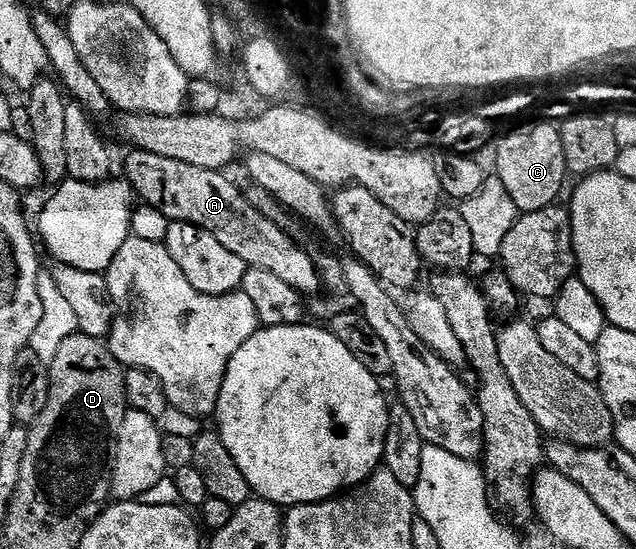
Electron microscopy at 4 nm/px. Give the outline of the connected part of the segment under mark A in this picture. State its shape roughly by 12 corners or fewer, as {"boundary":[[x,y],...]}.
{"boundary":[[132,149],[122,177],[301,296],[316,261],[226,173]]}

